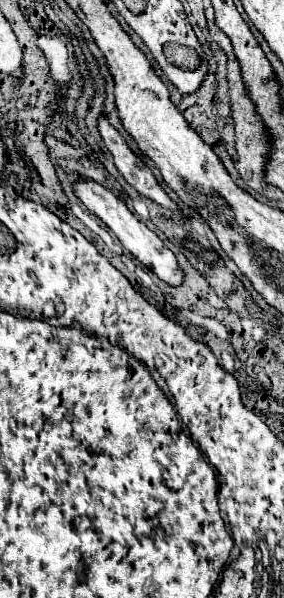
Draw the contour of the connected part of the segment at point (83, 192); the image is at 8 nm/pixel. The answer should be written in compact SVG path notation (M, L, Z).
M81 179L81 181L75 181L73 185L75 185L77 197L87 205L87 209L89 209L93 215L97 215L97 217L119 237L119 241L123 243L123 247L125 247L141 265L145 265L149 271L153 271L161 281L165 281L165 283L171 285L171 287L179 287L179 285L183 283L183 275L185 275L185 273L183 273L183 269L179 267L175 253L157 237L155 231L151 231L145 223L141 223L141 221L127 209L127 205L125 205L119 197L115 197L109 189L105 189L103 185L99 185L99 183L91 181L91 179Z

